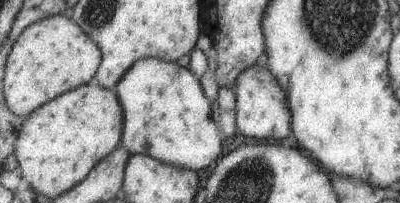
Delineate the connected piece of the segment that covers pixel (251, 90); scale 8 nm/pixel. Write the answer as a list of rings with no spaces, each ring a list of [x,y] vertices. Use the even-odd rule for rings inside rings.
[[[265,60],[248,66],[236,78],[236,125],[238,131],[249,138],[281,140],[292,132],[292,114],[284,88],[266,67]]]

